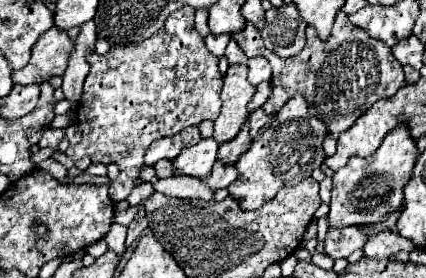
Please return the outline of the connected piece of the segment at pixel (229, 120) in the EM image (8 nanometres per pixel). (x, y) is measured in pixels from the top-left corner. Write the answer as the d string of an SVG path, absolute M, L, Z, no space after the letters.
M230 65L228 73L224 75L222 113L214 121L214 141L218 141L218 145L234 139L248 117L246 105L252 99L256 87L248 83L246 75L246 65Z

